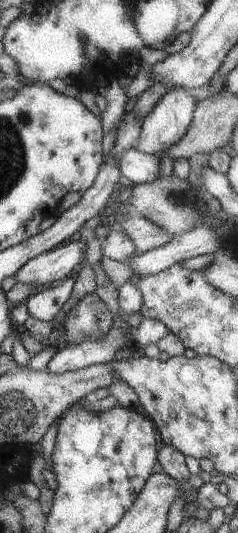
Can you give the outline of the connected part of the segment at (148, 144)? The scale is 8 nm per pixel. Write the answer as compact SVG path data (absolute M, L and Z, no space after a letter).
M172 87L141 122L141 134L136 143L140 153L160 156L188 131L196 111L197 101L188 90Z

